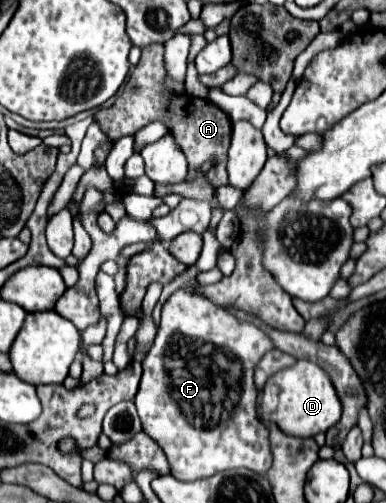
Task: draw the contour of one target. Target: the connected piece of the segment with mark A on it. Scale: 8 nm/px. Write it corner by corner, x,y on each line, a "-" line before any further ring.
163,44
147,46
143,50
143,56
141,56
139,64
135,66
131,78
127,80
123,94
115,100
115,104
111,108
97,110
95,120
111,138
121,138
121,136
127,136
127,134
135,134
139,128
147,126
149,122
163,120
169,126
169,130
173,132
175,142
179,144
179,148
187,156
187,162
189,162
187,180
193,176
195,168
199,168
201,164
213,160
213,174
209,174
209,180
211,180
213,186
223,186
227,182
225,164
227,164
227,148
229,148
229,140
231,140
231,120
223,110
219,110
209,100
191,98
191,96
189,98
181,96
181,98
163,100
159,96
163,78
166,76
163,54
165,54

